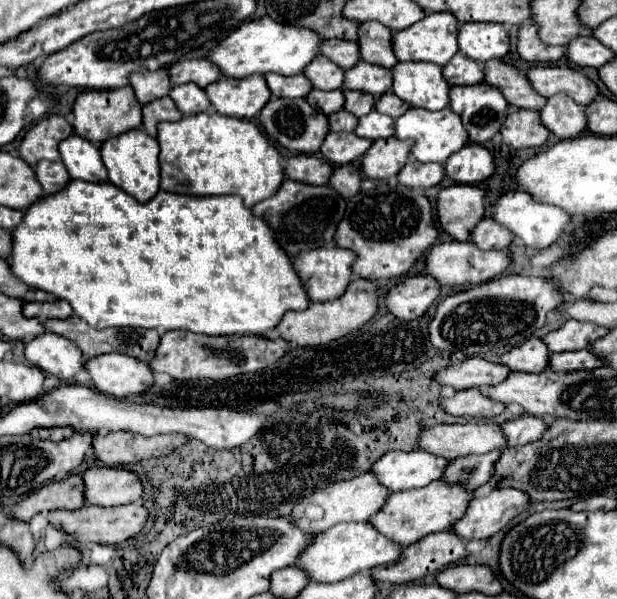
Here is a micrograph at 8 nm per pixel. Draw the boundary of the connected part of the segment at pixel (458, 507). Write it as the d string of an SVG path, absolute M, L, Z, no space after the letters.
M437 480L437 482L431 482L417 490L403 490L403 492L391 494L387 504L375 516L371 516L369 522L383 536L387 536L403 546L411 546L417 540L421 540L423 536L427 536L431 532L447 530L457 520L461 520L473 498L475 498L475 492L467 492L467 488L463 488L463 484L443 484L443 480Z

